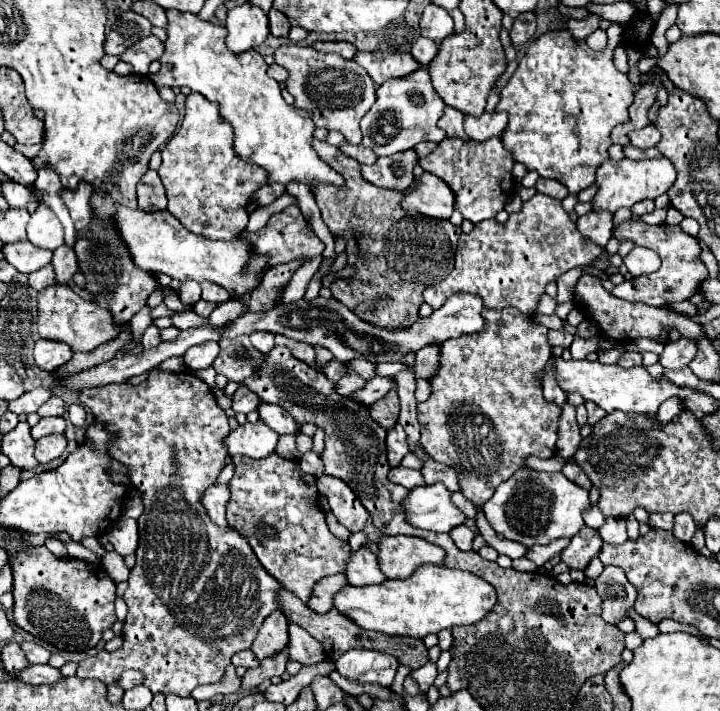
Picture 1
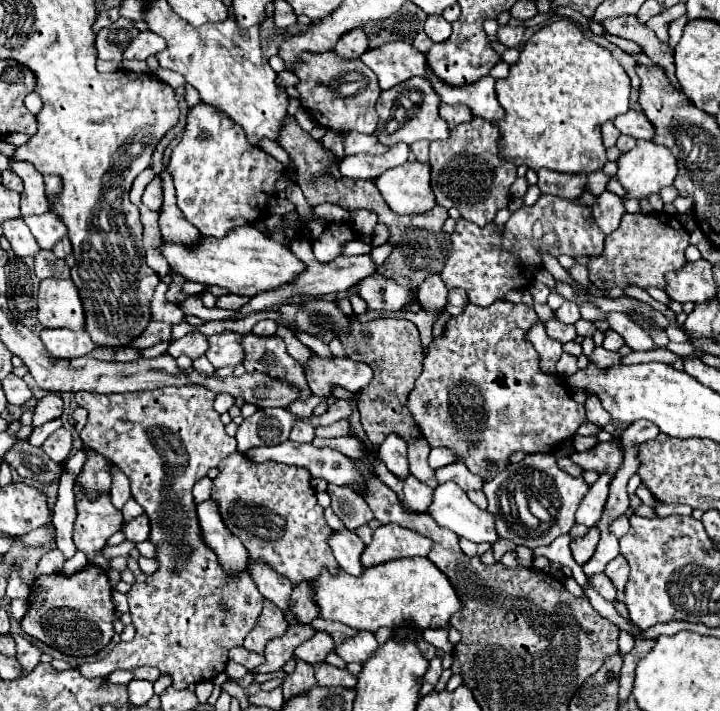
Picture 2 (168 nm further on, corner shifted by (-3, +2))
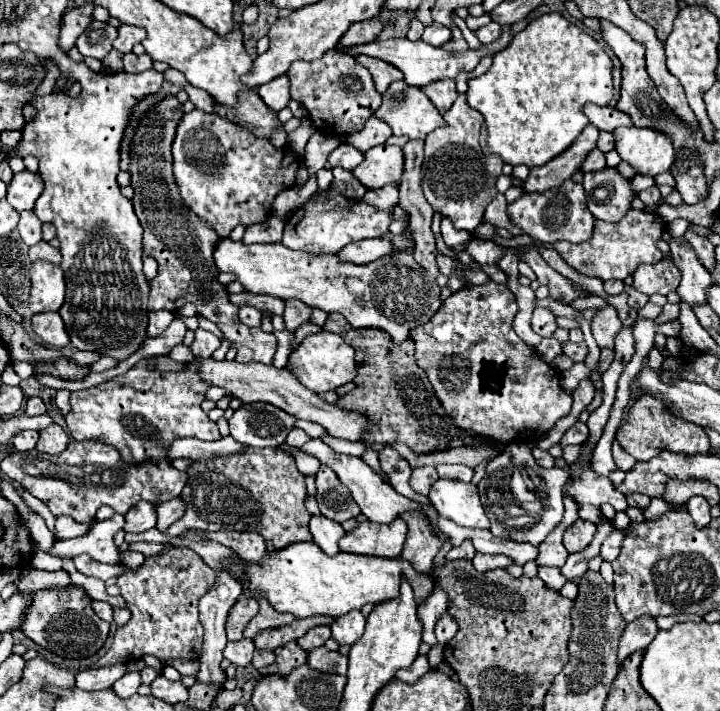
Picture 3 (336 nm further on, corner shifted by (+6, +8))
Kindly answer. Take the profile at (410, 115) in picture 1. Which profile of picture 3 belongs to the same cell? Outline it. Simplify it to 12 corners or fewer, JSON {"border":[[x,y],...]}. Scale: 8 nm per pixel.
{"border":[[396,81],[376,115],[394,135],[426,139],[444,125],[420,87]]}

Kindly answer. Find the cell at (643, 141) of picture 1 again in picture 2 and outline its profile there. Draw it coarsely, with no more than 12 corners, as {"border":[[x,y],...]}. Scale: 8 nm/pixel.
{"border":[[629,109],[613,125],[635,139],[651,141],[655,127],[645,113]]}

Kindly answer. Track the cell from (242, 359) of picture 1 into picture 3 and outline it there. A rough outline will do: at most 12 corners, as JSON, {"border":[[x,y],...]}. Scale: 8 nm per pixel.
{"border":[[196,329],[190,345],[194,357],[208,359],[220,347],[214,333]]}

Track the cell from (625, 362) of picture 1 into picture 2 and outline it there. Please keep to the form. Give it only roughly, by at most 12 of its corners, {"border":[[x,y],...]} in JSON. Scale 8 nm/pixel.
{"border":[[595,347],[589,361],[599,367],[621,363],[619,353]]}

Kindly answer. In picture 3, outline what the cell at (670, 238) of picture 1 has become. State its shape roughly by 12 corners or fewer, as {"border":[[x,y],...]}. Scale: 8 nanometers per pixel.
{"border":[[660,215],[594,221],[584,243],[554,249],[588,277],[626,279],[656,263]]}

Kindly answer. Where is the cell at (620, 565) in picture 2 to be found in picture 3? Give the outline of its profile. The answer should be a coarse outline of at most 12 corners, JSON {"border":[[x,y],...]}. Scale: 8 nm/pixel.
{"border":[[612,529],[604,539],[600,557],[614,561],[620,553],[622,529]]}

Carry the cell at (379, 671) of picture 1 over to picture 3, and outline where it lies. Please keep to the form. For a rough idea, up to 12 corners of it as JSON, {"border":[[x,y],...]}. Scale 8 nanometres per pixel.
{"border":[[350,611],[332,623],[338,645],[354,645],[362,637],[366,617]]}

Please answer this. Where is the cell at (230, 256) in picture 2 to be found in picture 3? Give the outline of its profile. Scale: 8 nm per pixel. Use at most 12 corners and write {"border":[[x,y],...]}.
{"border":[[222,239],[218,271],[400,345],[442,305],[412,253],[366,265]]}

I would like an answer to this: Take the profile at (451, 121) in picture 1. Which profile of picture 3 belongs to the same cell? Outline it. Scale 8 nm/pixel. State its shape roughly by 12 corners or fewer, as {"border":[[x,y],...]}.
{"border":[[454,79],[424,85],[440,113],[446,113],[458,97]]}

